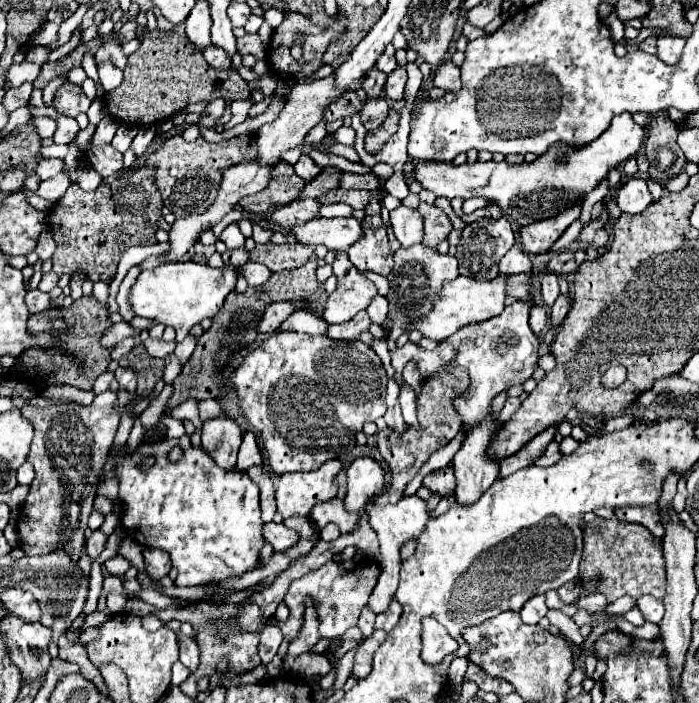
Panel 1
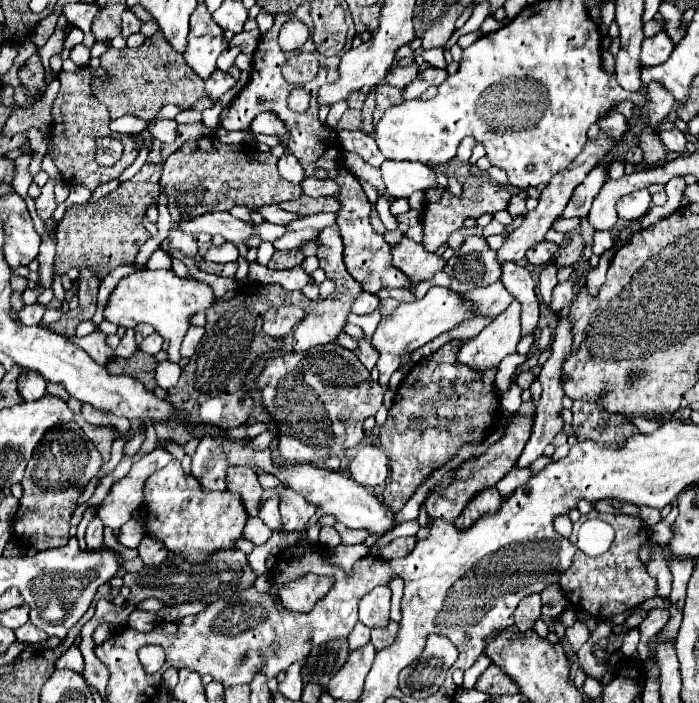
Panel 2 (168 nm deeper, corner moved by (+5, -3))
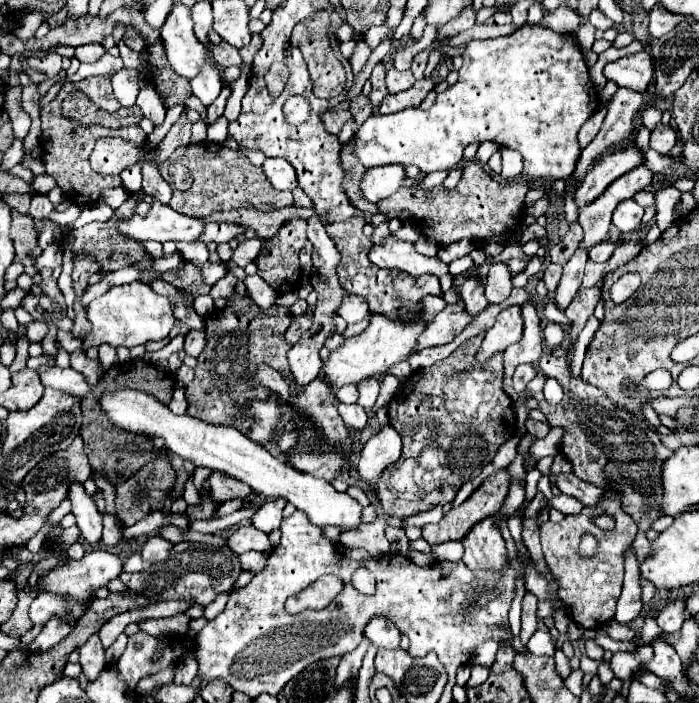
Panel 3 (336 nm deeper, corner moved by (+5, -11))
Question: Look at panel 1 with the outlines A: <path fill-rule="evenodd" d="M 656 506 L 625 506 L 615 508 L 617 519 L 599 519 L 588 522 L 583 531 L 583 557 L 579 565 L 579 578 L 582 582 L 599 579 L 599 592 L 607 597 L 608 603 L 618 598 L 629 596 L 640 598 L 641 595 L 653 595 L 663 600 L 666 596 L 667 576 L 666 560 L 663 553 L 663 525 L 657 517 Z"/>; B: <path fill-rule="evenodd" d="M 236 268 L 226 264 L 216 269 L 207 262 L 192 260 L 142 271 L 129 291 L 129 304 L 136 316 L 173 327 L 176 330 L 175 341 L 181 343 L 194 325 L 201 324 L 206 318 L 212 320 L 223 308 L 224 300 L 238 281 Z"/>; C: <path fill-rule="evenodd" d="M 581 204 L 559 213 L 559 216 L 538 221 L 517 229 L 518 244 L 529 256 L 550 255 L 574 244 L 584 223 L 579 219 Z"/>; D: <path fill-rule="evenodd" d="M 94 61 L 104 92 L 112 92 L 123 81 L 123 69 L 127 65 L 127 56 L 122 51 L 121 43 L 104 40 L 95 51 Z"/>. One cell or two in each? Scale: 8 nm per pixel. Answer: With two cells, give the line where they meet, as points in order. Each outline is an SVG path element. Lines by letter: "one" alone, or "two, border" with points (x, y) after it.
A: two, border (617, 519), (641, 524), (661, 539)
B: one
C: two, border (578, 218), (553, 243), (550, 248), (551, 252)
D: two, border (97, 66), (106, 61), (122, 70)

